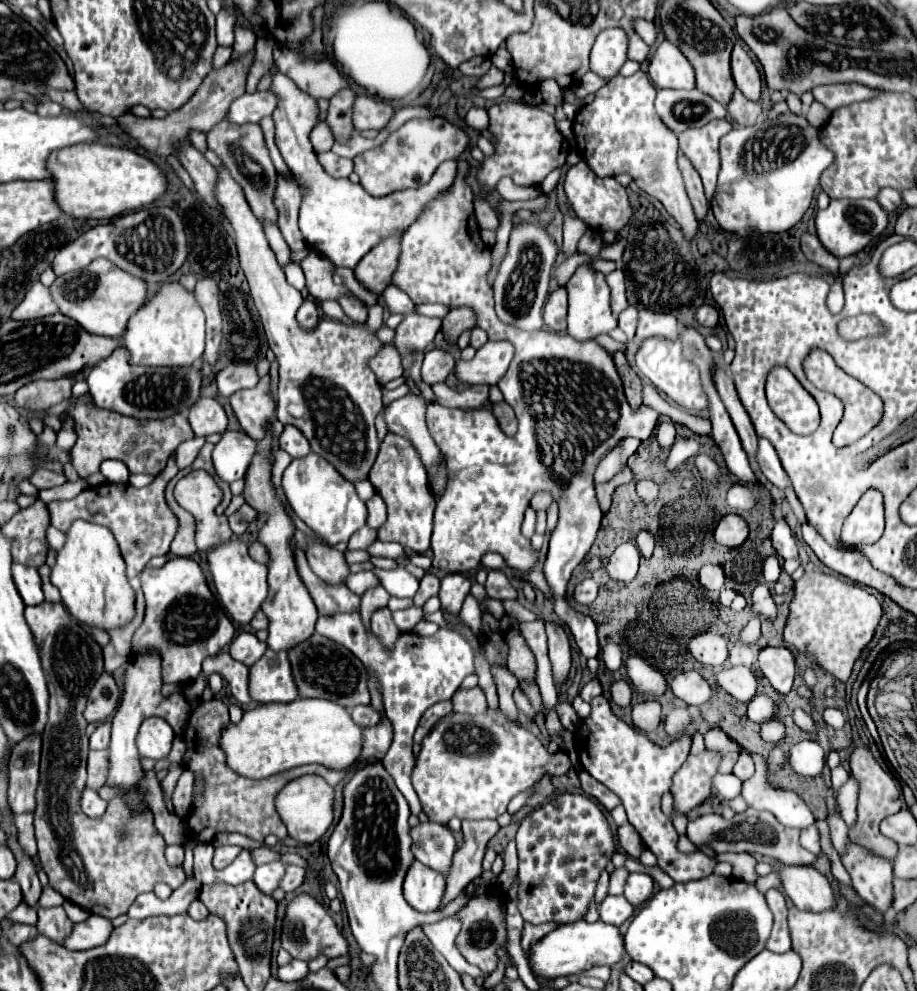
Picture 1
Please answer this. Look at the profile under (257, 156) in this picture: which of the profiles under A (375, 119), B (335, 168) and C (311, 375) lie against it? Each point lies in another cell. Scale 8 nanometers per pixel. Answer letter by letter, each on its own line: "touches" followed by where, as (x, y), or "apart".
A: apart
B: apart
C: touches (243, 193)

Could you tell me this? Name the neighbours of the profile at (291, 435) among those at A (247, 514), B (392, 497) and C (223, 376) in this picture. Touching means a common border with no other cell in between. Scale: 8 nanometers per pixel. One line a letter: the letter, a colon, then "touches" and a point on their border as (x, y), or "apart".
A: apart
B: apart
C: apart

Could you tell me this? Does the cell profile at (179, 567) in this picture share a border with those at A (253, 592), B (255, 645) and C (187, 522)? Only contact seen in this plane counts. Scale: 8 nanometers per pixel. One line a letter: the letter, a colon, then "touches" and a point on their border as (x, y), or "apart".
A: touches (224, 610)
B: touches (231, 640)
C: touches (179, 556)

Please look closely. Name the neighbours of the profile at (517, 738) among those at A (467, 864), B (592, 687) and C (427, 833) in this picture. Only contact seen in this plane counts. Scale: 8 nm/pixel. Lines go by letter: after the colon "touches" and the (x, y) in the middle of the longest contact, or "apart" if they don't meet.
A: touches (479, 819)
B: apart
C: touches (438, 823)

